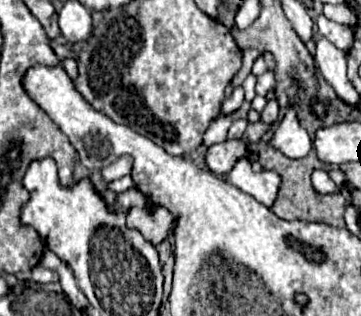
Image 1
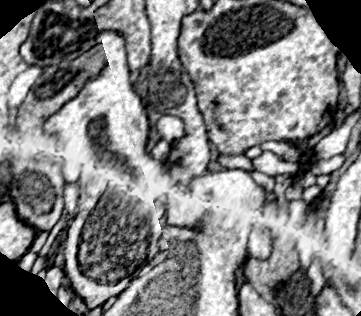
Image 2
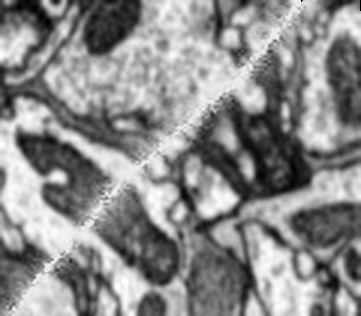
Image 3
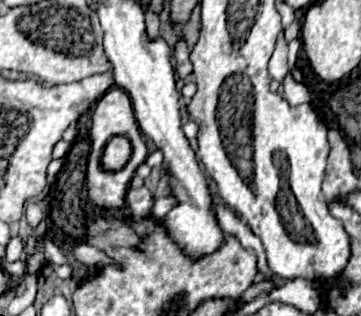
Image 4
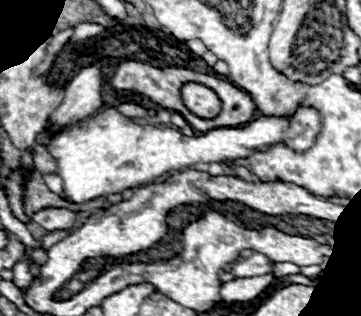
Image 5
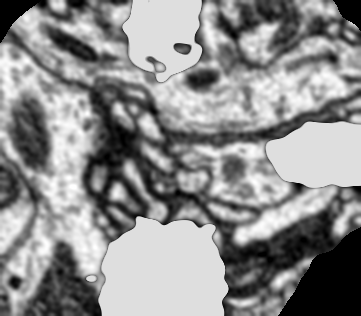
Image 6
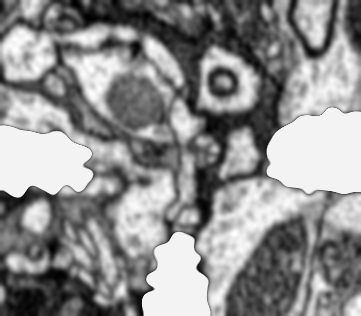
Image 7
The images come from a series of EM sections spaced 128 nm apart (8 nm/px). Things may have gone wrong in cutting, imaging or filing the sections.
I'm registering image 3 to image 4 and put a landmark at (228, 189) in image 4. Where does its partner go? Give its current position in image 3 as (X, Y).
(103, 150)

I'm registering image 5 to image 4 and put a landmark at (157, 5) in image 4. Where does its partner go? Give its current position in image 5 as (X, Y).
(331, 152)

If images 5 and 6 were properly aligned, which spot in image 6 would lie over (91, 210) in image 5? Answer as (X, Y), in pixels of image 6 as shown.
(273, 131)

